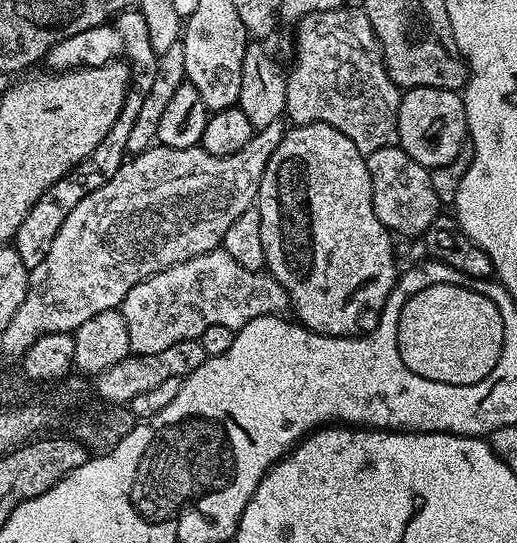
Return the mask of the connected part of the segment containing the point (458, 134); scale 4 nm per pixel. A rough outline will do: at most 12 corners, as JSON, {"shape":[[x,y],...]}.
{"shape":[[408,88],[398,144],[420,166],[446,168],[468,140],[452,88]]}

